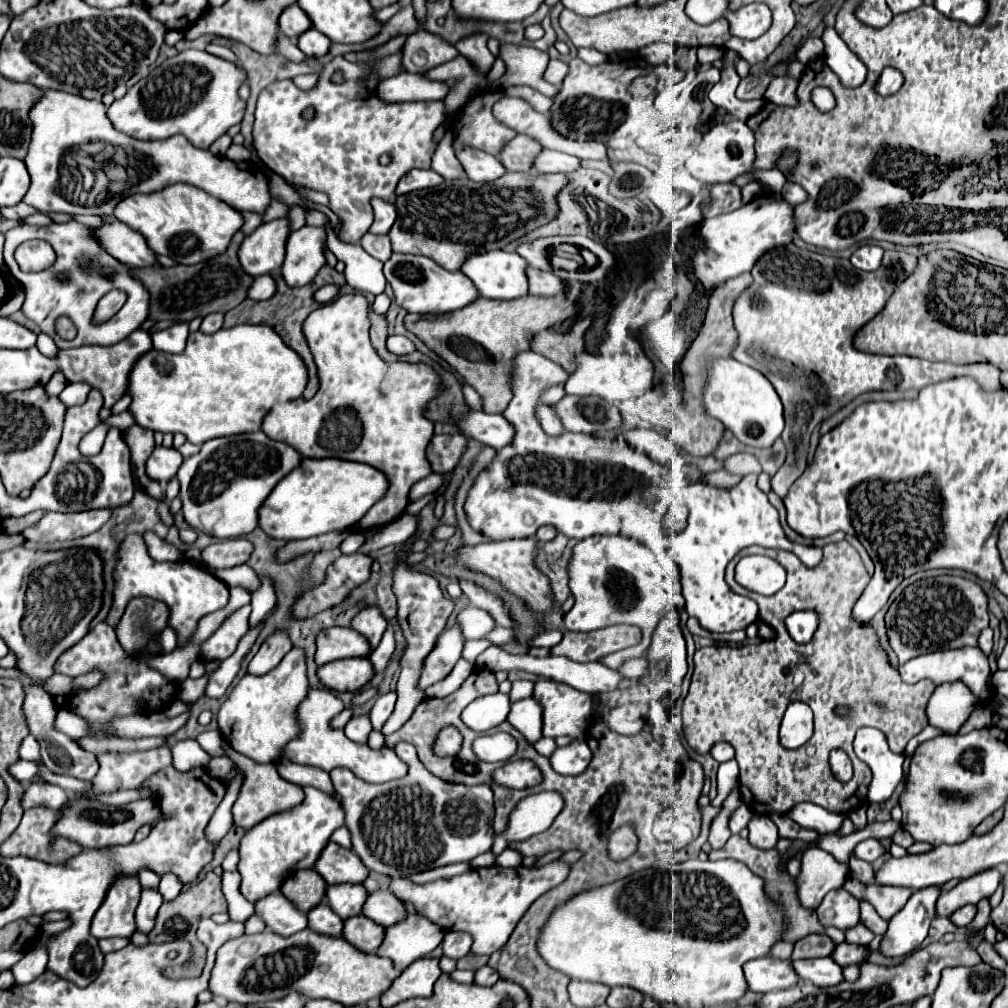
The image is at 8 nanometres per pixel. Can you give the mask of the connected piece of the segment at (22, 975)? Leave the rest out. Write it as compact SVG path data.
M38 948L38 950L24 954L24 958L10 968L10 972L12 972L16 984L28 984L42 974L44 966L46 966L46 950Z

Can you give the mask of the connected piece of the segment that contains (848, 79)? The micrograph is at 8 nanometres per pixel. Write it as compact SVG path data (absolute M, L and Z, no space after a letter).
M824 28L822 42L826 46L826 64L840 76L840 82L848 88L860 86L866 80L866 66L854 52L850 52L850 48L844 44L844 40L836 34L834 28Z

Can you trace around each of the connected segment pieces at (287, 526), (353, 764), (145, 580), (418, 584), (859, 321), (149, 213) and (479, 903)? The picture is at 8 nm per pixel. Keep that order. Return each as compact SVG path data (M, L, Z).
M302 458L300 466L286 474L264 500L258 528L276 540L302 540L334 530L348 530L384 496L386 488L386 476L368 464L338 458Z
M310 688L308 698L298 708L302 736L288 742L282 756L294 764L316 766L324 772L330 772L332 768L344 766L344 768L352 770L364 782L390 782L390 780L402 778L408 772L408 766L396 756L394 750L386 748L386 746L380 750L372 750L368 744L356 744L356 742L348 740L344 730L332 730L330 728L330 718L334 718L342 710L344 710L344 704L330 690Z
M140 534L126 536L116 552L116 570L114 570L114 590L112 590L112 608L108 612L106 622L114 628L118 626L128 602L136 596L148 596L160 600L168 606L168 626L174 628L178 636L178 646L186 646L200 622L206 614L222 610L228 604L228 586L212 576L204 564L194 560L178 560L178 562L156 562L148 556L146 544Z
M406 546L398 552L398 568L394 572L394 586L392 586L392 590L398 596L398 620L400 620L402 632L404 632L404 636L408 640L408 646L406 646L406 652L404 652L404 656L400 660L402 672L400 672L400 680L398 680L398 688L396 688L396 692L398 692L396 708L394 708L392 716L388 718L388 722L380 730L384 736L396 732L410 718L414 708L424 700L424 692L416 686L418 678L420 678L422 662L428 656L428 650L434 648L438 636L442 634L442 630L446 626L448 616L454 610L454 602L442 594L438 582L432 576L428 576L428 574L414 572L412 568L408 568L406 562L404 562L404 554L408 554Z
M788 244L788 246L776 246L772 250L768 250L768 254L764 254L756 266L752 268L752 286L748 286L746 290L742 290L742 294L736 298L734 302L734 308L732 308L732 318L734 318L734 326L736 326L736 332L738 332L738 344L736 344L736 350L732 352L732 358L736 358L738 362L744 362L744 364L752 364L754 368L758 368L770 382L772 386L776 388L780 400L782 400L782 406L784 406L784 420L786 420L786 426L784 426L784 432L782 432L782 440L784 444L788 446L788 458L786 462L782 464L782 468L776 472L776 476L772 478L772 492L776 492L780 498L784 498L788 494L788 488L792 486L792 482L798 478L794 474L802 474L802 470L808 466L808 460L806 460L806 450L808 450L808 438L812 434L812 430L822 424L828 416L832 416L834 412L838 412L844 404L848 404L850 400L854 400L856 396L864 394L864 392L872 392L872 390L894 390L900 386L900 390L908 390L908 388L916 388L916 390L922 390L924 386L928 384L934 384L934 382L940 382L940 380L948 380L948 378L956 378L956 376L974 376L980 386L984 390L992 390L992 364L988 362L978 362L978 364L964 364L964 366L956 366L956 364L936 364L936 362L928 362L928 360L916 360L916 368L912 366L914 370L914 376L904 376L902 374L902 366L904 362L902 360L910 360L910 358L902 358L902 356L874 356L874 354L864 354L864 352L858 352L854 346L852 346L852 338L854 334L868 322L872 320L882 308L884 304L888 302L890 294L894 292L894 288L916 268L916 256L904 252L904 250L886 250L884 252L884 258L882 258L882 266L874 272L862 272L862 270L856 270L846 258L836 258L836 256L822 256L822 254L816 254L816 252L810 252L806 248L800 248L796 244Z
M172 184L158 192L132 194L116 206L114 216L138 230L156 254L170 256L178 264L198 264L222 254L242 226L240 212L190 184Z
M516 866L516 868L472 868L460 876L440 878L428 884L412 884L404 878L396 878L390 884L392 894L396 898L410 902L414 910L426 916L430 922L438 924L442 930L466 932L472 936L472 954L492 954L500 946L504 946L530 908L532 900L532 868Z

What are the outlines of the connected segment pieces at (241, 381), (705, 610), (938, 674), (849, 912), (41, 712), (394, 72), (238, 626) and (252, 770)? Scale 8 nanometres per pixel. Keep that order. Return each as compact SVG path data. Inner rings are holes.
M242 324L228 330L222 328L210 336L202 332L190 332L186 350L182 354L158 352L152 348L150 352L142 354L132 368L134 370L130 370L126 394L132 398L128 412L132 414L134 422L152 432L182 432L188 442L194 444L204 444L206 440L220 436L260 430L264 414L276 402L300 398L308 382L308 372L302 358L292 348L288 348L272 328L252 324Z
M758 474L744 476L730 490L714 488L704 482L686 484L684 506L688 508L688 524L680 534L680 550L670 550L672 558L682 572L682 590L686 598L686 612L698 618L700 626L710 632L734 632L752 624L758 616L758 604L746 596L734 593L724 580L728 562L752 544L764 548L778 548L796 554L804 564L816 566L822 558L822 550L814 546L802 546L790 542L778 522L776 508L768 502L766 494L757 486Z
M958 648L958 650L940 650L940 652L932 652L932 654L924 654L924 656L916 656L912 660L908 660L906 664L900 666L900 676L904 682L918 682L918 680L932 680L934 684L942 684L942 682L954 682L954 680L962 680L976 696L980 696L982 700L988 700L988 696L992 696L990 692L990 664L988 664L988 656L980 650L980 648Z
M842 888L828 892L816 912L824 928L834 926L840 930L848 930L860 922L860 902Z
M28 684L24 686L24 720L28 722L28 732L38 740L40 744L40 754L42 754L42 762L46 768L50 768L56 774L66 774L66 776L74 776L78 780L90 782L96 772L98 772L98 760L96 754L86 752L78 746L76 740L66 738L66 734L62 734L60 730L54 728L54 718L56 718L56 702L54 696L48 694L42 684Z
M396 52L392 56L372 60L372 62L348 62L342 56L332 58L322 72L318 74L318 82L312 90L300 90L292 80L274 82L268 86L268 90L260 92L258 104L256 104L256 122L254 122L254 146L258 150L258 156L262 162L276 174L280 174L286 182L306 188L316 188L328 194L330 204L328 208L340 218L340 232L338 238L348 244L358 244L360 238L368 232L374 214L370 206L370 198L384 198L386 202L396 200L394 188L398 180L414 168L430 168L432 154L436 150L434 142L434 130L446 120L446 106L444 102L384 102L374 88L368 88L370 76L376 76L378 82L398 76L404 72L400 68L402 52ZM342 70L346 76L342 84L332 84L330 76ZM306 108L314 108L314 118L304 120L302 112ZM388 152L392 156L392 162L388 166L380 164L380 154Z
M242 606L240 610L232 612L228 620L220 624L220 628L200 646L200 660L212 662L212 660L224 660L228 658L236 646L238 640L246 634L248 626L248 616L250 616L250 606Z
M224 740L222 745L224 750L226 750L226 756L231 760L236 760L240 770L244 772L244 782L242 782L240 794L238 794L238 798L236 798L236 802L232 806L234 826L248 830L256 822L262 822L264 818L268 818L270 814L276 814L276 812L282 812L282 810L290 810L290 808L298 806L304 800L302 788L292 784L292 782L286 782L284 778L280 778L274 764L252 762L250 758L244 758L242 754L235 752L226 740Z

